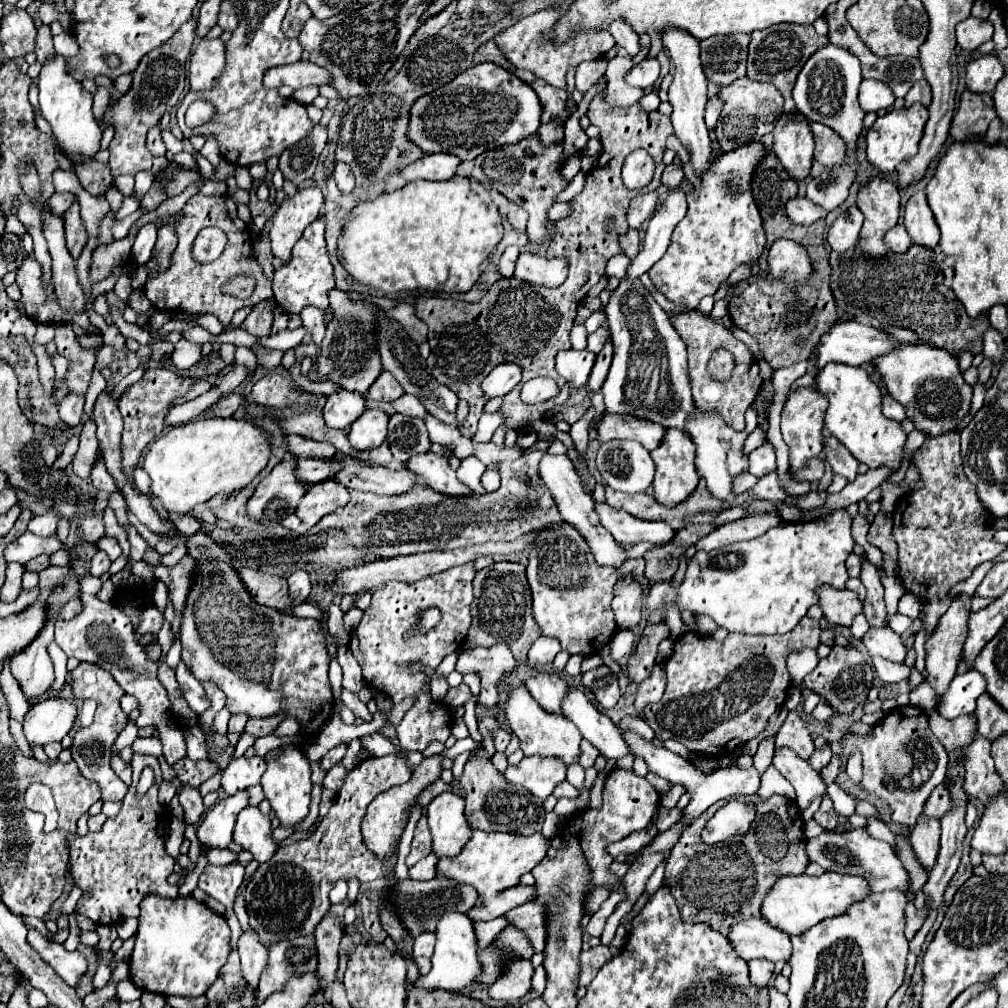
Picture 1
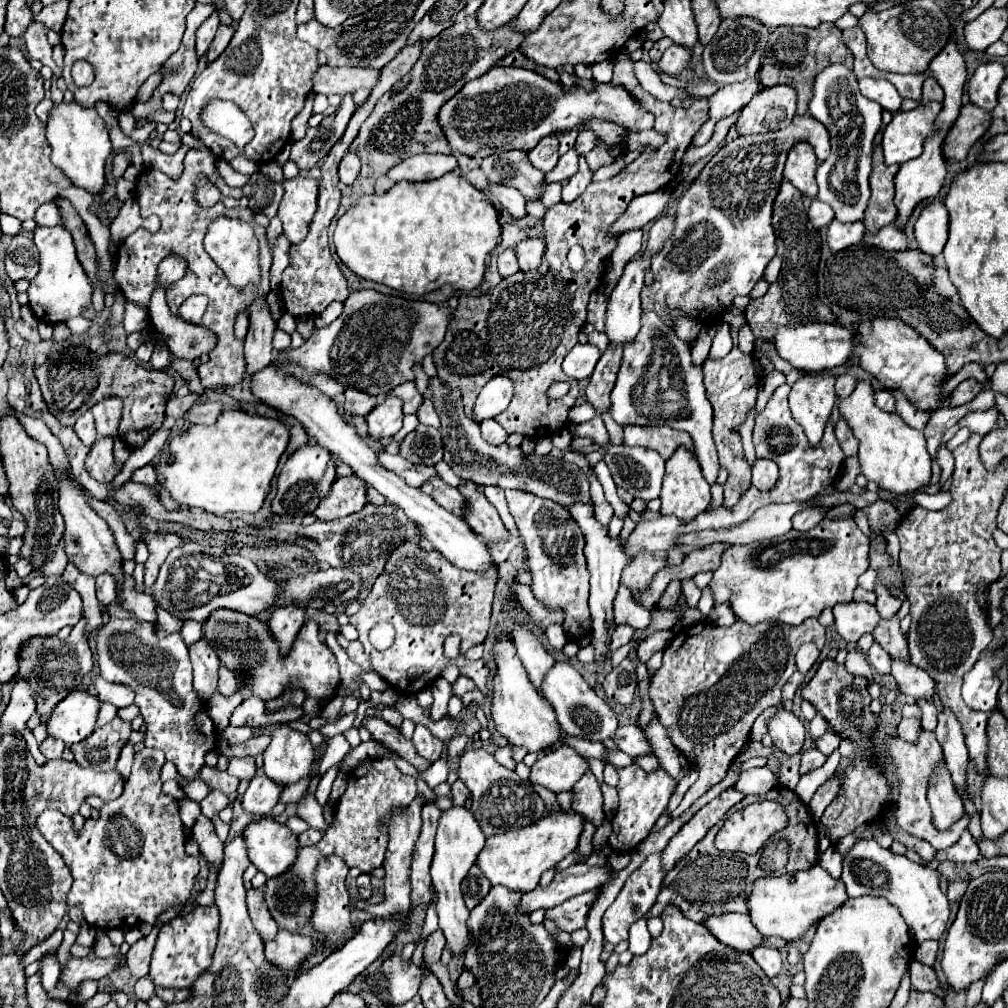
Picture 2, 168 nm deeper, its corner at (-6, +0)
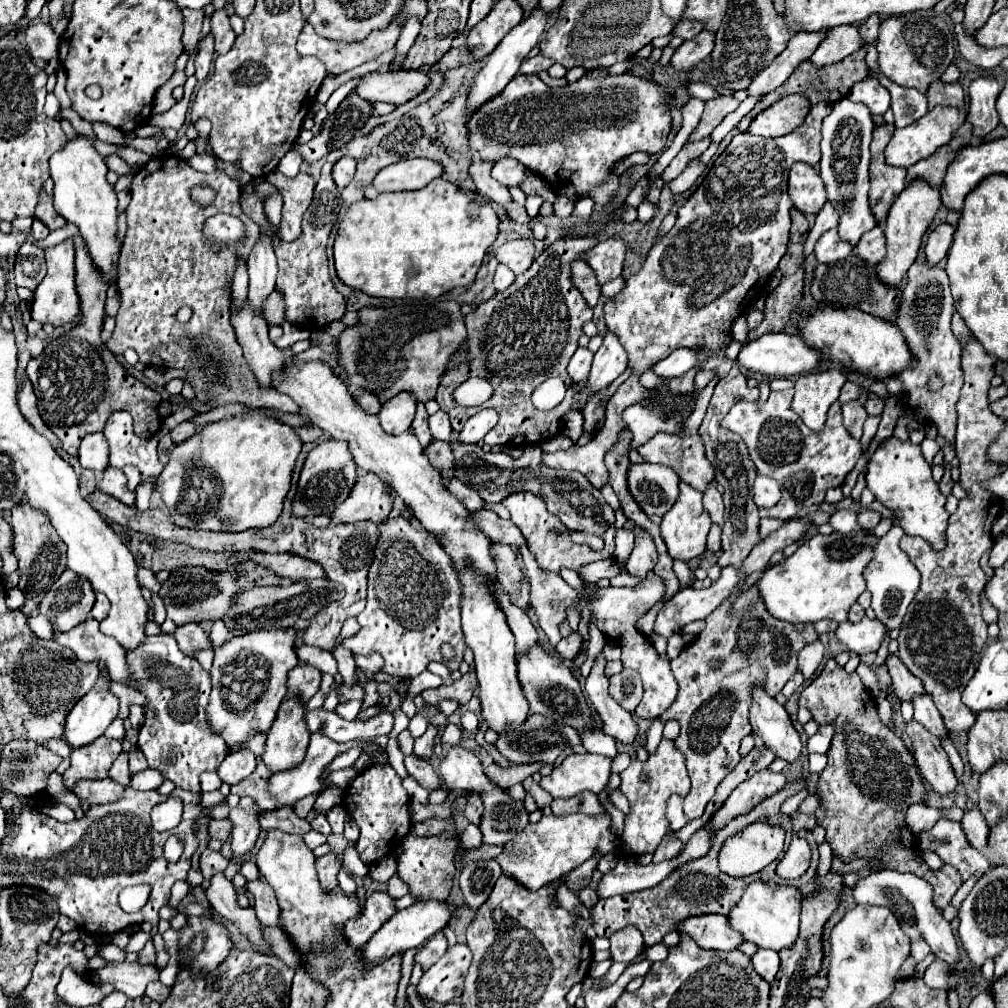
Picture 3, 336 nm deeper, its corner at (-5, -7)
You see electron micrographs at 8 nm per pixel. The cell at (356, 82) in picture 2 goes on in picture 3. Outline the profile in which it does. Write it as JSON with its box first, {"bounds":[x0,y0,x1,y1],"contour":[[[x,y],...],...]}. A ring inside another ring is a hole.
{"bounds":[353,71,429,105],"contour":[[[385,71],[385,73],[369,73],[361,79],[359,87],[353,91],[363,99],[375,103],[385,101],[393,105],[403,105],[425,91],[429,83],[429,75],[421,71]]]}

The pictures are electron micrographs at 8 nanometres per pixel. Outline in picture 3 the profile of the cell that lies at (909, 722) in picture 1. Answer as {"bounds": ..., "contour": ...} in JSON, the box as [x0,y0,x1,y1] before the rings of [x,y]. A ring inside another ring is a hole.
{"bounds":[917,819,989,881],"contour":[[[941,819],[931,831],[917,835],[919,849],[935,851],[943,863],[953,865],[963,881],[971,877],[981,877],[989,869],[989,861],[969,845],[965,833],[957,821]]]}

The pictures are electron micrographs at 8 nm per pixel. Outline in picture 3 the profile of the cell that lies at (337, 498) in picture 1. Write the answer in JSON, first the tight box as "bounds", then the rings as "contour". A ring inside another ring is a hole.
{"bounds":[331,473,391,523],"contour":[[[365,473],[357,479],[351,495],[341,503],[337,505],[337,509],[331,513],[333,517],[333,523],[355,523],[355,521],[361,521],[361,519],[367,519],[367,521],[381,521],[381,519],[387,519],[387,515],[391,513],[391,495],[387,493],[387,485],[383,481],[379,481],[379,477],[375,477],[375,473]]]}

